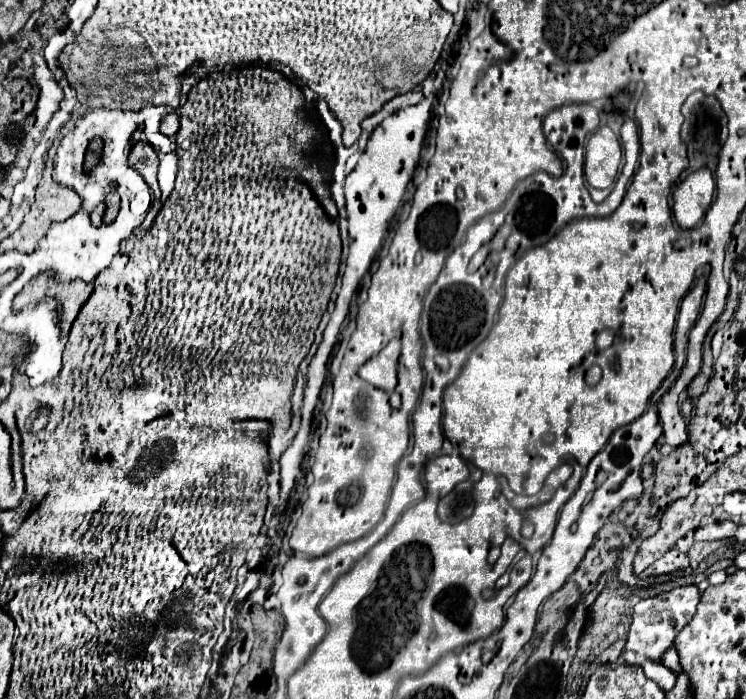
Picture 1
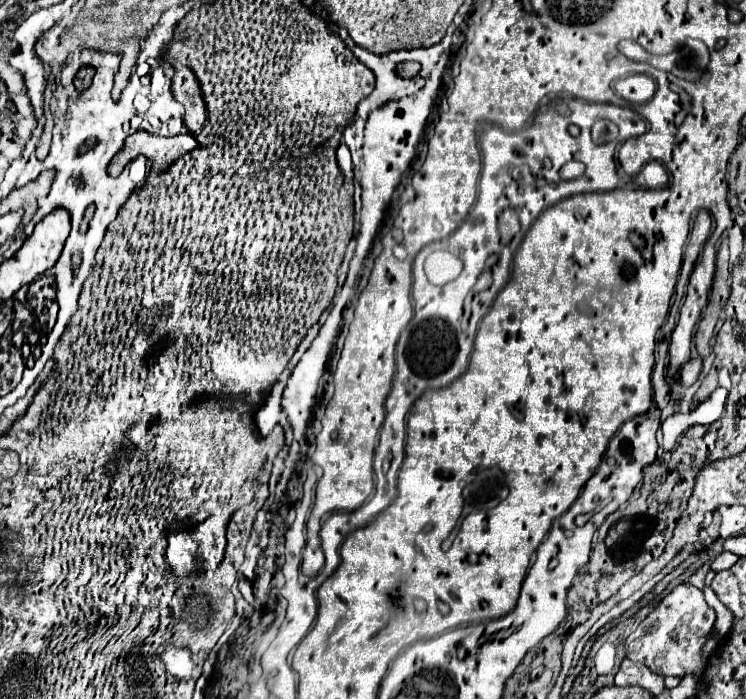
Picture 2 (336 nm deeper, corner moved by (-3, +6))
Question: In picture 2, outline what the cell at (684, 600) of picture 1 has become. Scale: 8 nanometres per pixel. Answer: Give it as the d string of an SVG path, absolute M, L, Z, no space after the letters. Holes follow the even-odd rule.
M681 584L665 596L643 620L643 624L625 640L627 658L645 664L655 674L683 678L701 668L703 662L699 662L699 654L703 648L703 638L707 638L713 626L715 610L705 602L703 592L691 584Z

